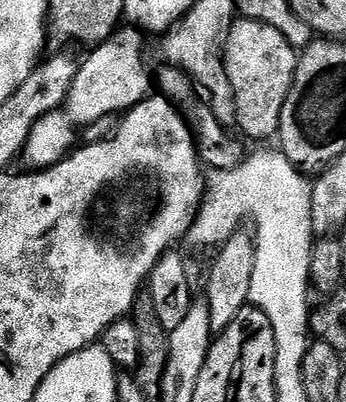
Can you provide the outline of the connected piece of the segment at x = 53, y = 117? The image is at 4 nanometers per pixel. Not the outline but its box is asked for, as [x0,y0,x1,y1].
[22,25,149,169]

